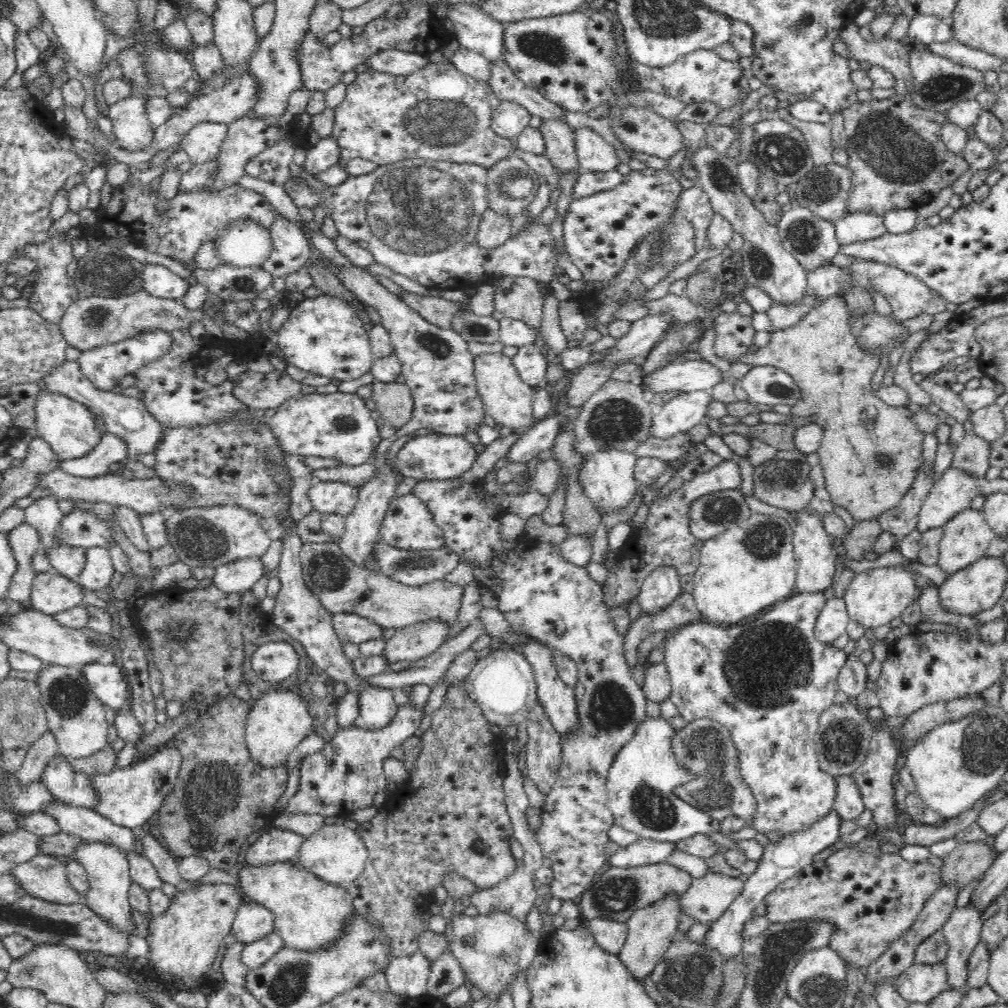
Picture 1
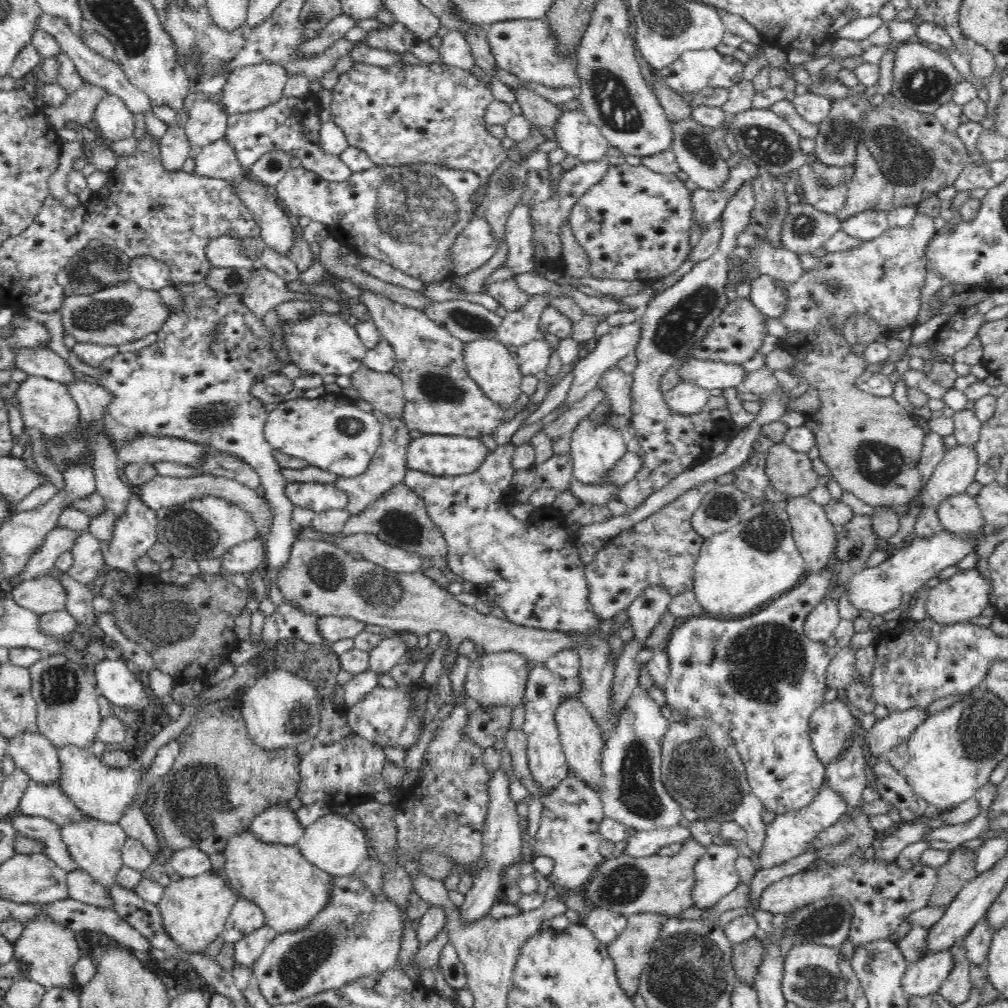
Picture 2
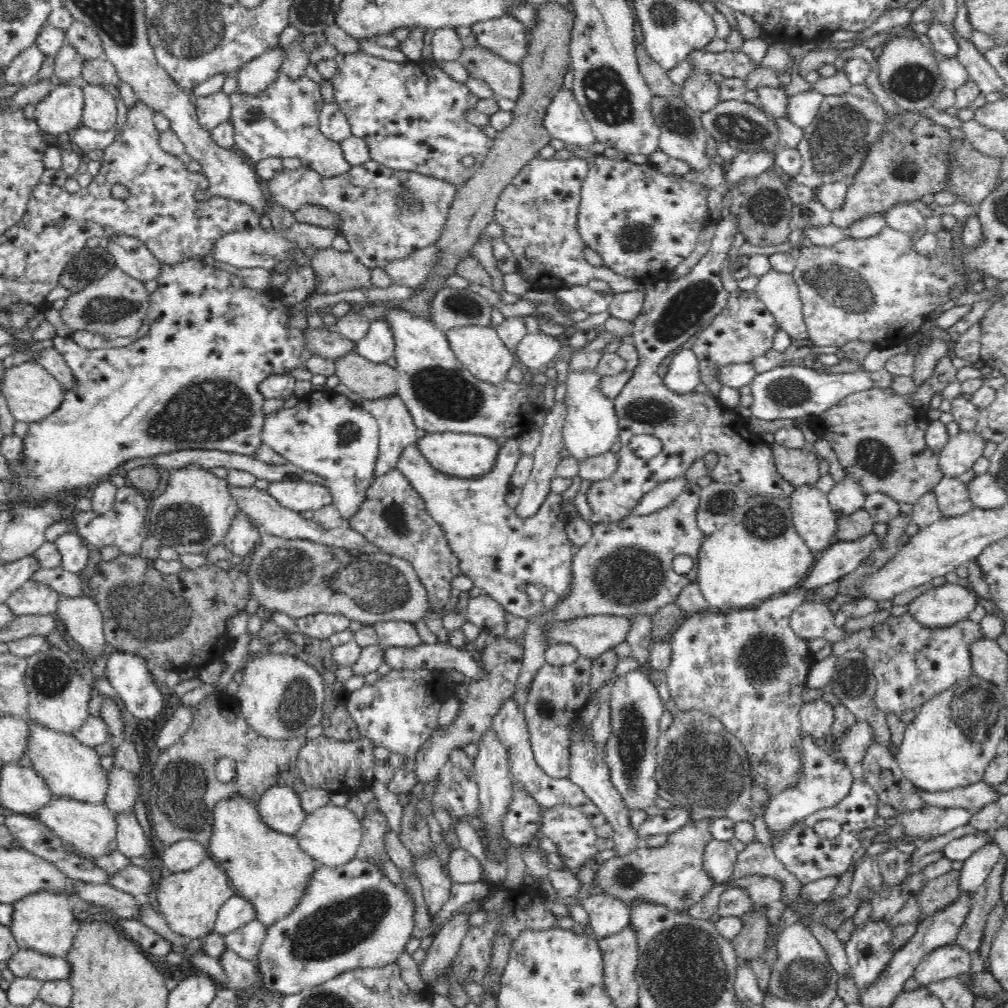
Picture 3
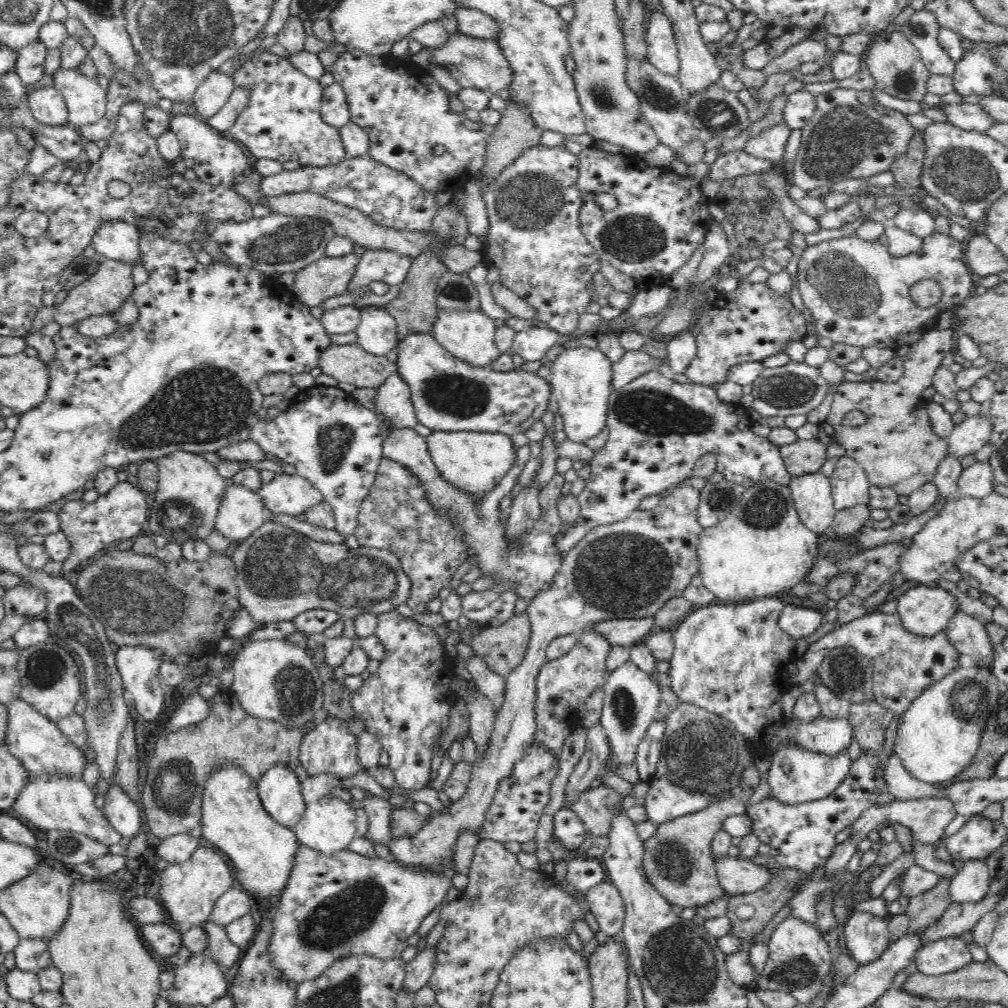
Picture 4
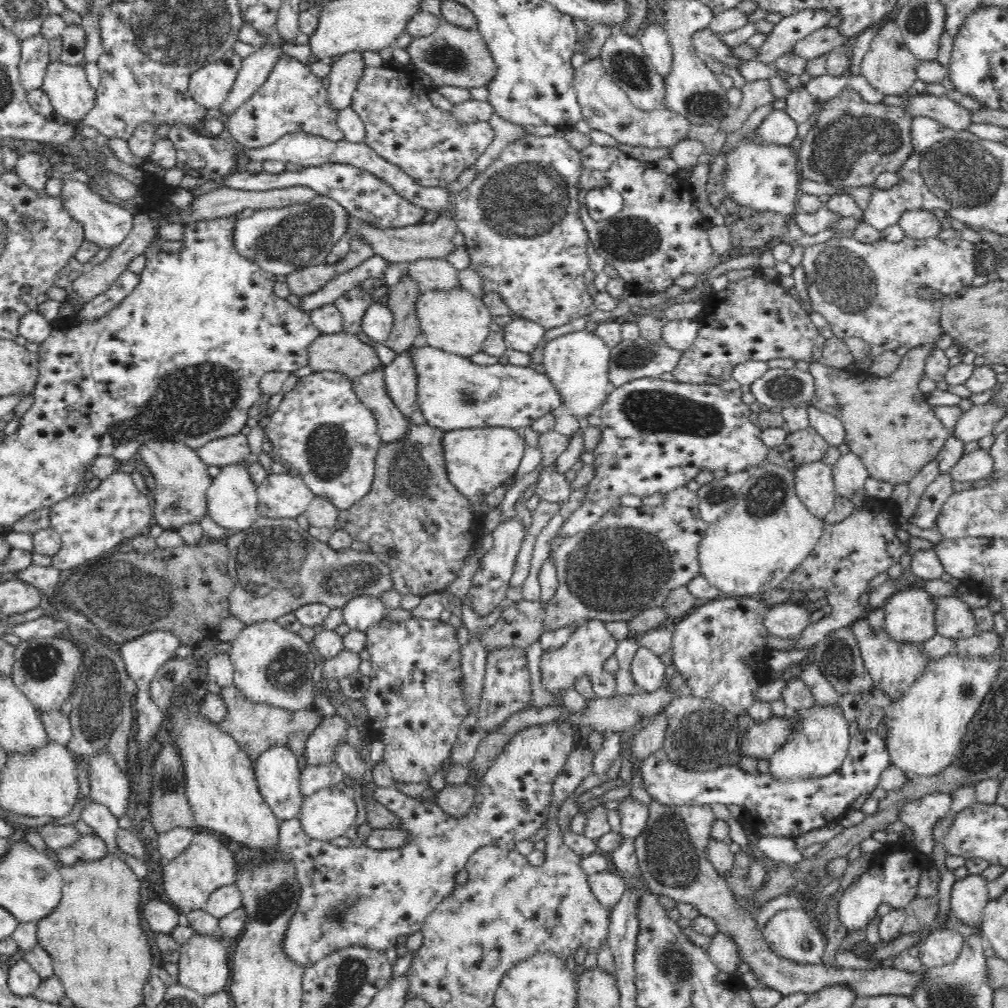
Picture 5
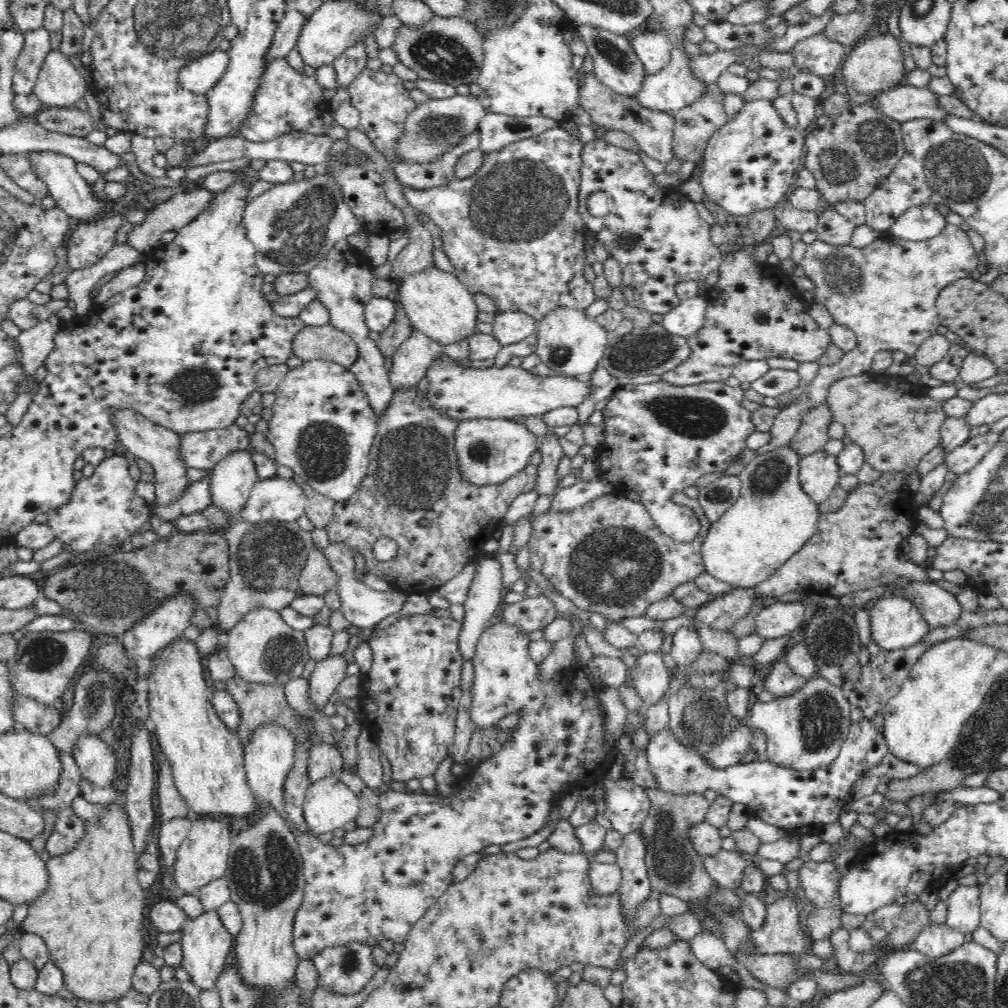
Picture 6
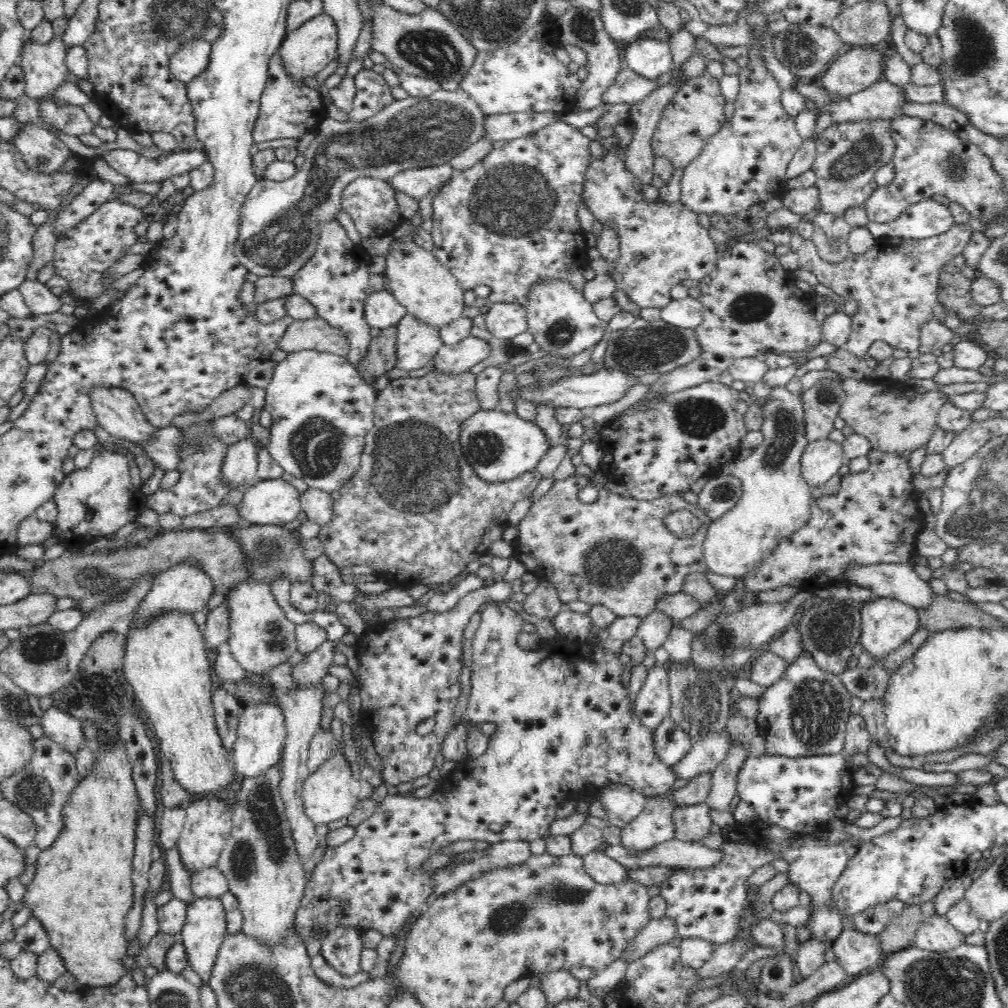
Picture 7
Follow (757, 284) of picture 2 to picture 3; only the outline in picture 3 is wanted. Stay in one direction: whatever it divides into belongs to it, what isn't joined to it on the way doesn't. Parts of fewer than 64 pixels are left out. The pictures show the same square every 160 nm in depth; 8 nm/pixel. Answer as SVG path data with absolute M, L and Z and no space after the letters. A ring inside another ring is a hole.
M771 270L759 279L754 292L774 316L781 330L791 339L809 339L803 318L802 300L798 285L794 283L794 276Z

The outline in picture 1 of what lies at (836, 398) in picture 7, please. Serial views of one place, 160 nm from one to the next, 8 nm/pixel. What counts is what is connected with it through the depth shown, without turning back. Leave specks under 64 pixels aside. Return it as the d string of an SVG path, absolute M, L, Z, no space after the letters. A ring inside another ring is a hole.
M780 450L772 459L755 467L753 472L753 495L764 504L790 512L799 512L809 507L814 494L814 483L808 477L811 466L806 455L796 450Z

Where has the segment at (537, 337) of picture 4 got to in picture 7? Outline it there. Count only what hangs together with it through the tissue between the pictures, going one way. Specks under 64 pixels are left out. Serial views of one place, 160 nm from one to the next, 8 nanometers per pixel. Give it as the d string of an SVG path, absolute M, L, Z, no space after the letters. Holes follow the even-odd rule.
M495 303L485 315L487 330L500 340L511 340L527 329L527 309L517 303Z

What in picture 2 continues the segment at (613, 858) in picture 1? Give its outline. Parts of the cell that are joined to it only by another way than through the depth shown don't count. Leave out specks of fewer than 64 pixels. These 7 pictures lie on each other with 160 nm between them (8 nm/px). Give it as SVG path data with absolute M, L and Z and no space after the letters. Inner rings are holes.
M679 825L672 829L657 829L643 832L635 832L627 841L623 854L634 858L657 854L660 848L682 843L691 838L691 833Z

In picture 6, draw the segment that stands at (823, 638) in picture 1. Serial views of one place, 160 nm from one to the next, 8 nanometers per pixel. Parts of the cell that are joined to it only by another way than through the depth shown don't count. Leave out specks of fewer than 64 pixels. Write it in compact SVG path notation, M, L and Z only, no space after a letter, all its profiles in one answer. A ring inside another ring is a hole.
M778 602L762 610L755 616L754 634L765 639L780 638L800 633L803 627L804 604L801 602Z

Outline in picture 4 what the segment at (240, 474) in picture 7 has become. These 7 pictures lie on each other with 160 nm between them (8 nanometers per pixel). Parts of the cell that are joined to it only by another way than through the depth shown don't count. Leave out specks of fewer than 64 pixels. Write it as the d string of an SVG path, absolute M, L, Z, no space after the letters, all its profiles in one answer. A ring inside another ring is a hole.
M228 481L222 504L218 508L215 530L220 531L235 546L258 530L258 527L266 521L266 517L265 506L257 491L248 490L241 484Z

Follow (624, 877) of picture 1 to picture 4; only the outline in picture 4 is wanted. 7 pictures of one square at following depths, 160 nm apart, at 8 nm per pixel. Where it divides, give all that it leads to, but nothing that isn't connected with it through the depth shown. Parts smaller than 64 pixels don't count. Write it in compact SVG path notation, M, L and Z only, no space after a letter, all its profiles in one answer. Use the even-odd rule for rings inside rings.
M740 785L729 792L732 792L732 798L728 800L711 804L695 814L688 814L659 825L656 835L644 842L643 869L646 878L670 905L698 908L724 898L726 892L720 886L717 877L711 844L730 816L746 813L746 803L753 796L754 790Z

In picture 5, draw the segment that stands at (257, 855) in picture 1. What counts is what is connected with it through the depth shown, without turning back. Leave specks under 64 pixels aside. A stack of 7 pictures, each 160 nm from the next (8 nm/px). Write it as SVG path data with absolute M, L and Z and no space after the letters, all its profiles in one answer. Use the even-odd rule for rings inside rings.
M278 745L270 747L266 753L260 755L255 764L255 776L259 792L273 810L273 814L282 822L299 817L303 806L300 782L301 771L298 768L298 759L290 747Z

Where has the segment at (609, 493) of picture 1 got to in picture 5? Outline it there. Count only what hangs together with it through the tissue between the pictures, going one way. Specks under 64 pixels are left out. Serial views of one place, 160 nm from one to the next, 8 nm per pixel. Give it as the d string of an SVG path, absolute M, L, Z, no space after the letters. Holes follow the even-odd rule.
M576 331L547 343L543 360L545 373L561 395L562 407L568 414L576 418L588 418L599 411L602 402L609 395L606 388L610 383L610 358L611 349L595 332Z

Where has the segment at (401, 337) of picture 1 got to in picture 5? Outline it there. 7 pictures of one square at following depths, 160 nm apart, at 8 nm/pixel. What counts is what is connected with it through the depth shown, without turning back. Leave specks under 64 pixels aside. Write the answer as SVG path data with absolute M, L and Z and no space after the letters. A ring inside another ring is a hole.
M412 346L410 357L417 374L417 404L426 423L442 431L474 429L479 427L506 427L522 431L530 427L538 418L562 407L561 395L551 383L546 373L534 371L532 366L494 364L480 366L468 357L446 353L432 346Z

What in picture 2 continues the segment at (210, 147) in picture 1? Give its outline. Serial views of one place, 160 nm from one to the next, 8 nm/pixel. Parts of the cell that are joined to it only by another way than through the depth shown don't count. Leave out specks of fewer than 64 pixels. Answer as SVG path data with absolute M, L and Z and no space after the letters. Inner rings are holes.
M211 98L194 101L189 116L184 121L188 142L193 148L201 149L210 142L220 140L226 134L228 117L221 102Z

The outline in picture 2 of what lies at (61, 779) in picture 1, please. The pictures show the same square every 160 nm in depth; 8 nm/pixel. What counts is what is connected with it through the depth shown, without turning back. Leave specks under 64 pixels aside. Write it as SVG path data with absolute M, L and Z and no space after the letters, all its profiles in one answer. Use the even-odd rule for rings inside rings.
M24 732L8 740L7 754L17 768L36 783L61 786L61 763L57 748L39 732Z

